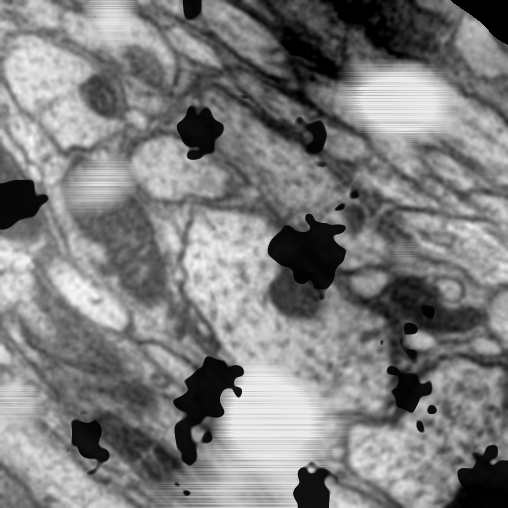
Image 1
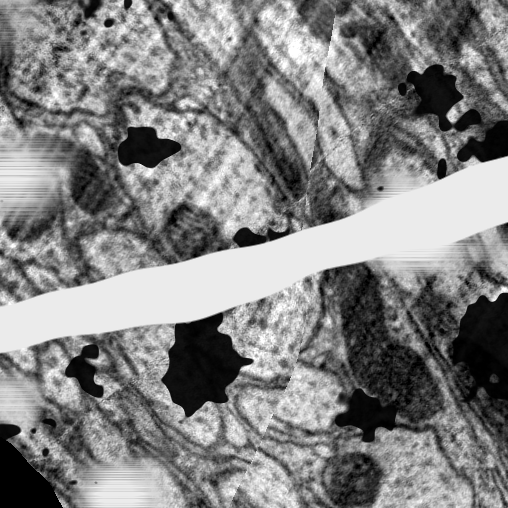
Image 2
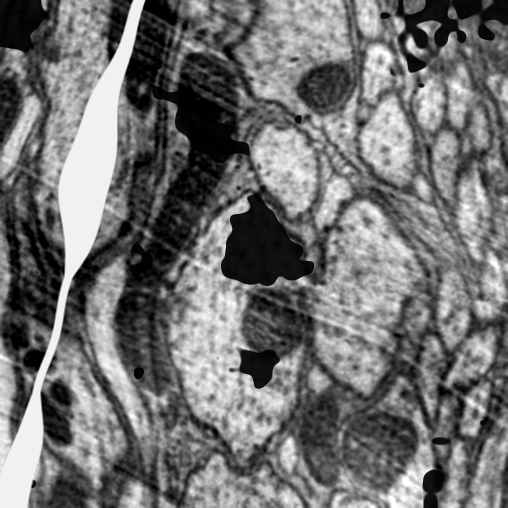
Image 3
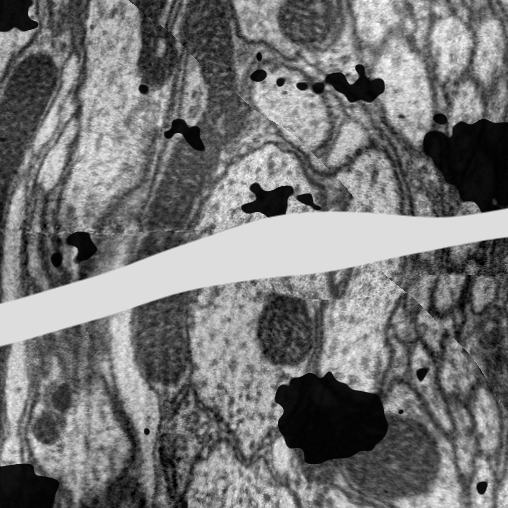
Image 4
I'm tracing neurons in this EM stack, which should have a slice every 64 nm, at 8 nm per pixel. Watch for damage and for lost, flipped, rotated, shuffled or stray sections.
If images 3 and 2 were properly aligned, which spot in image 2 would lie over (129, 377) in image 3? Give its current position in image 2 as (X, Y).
(270, 104)

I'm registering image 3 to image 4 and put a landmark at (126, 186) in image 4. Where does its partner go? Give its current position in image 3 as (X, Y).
(117, 241)

